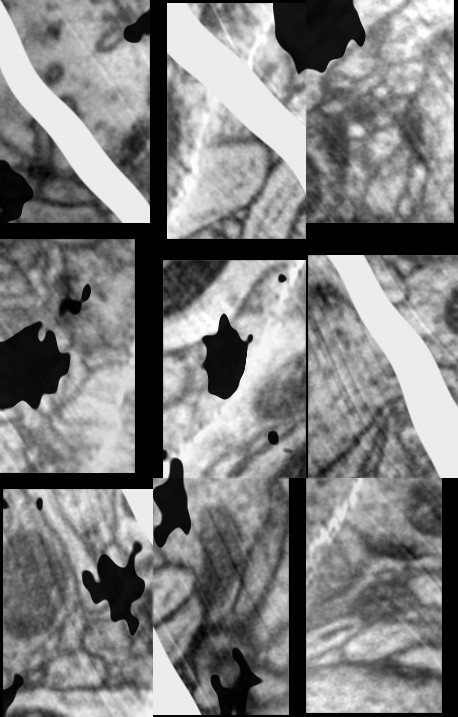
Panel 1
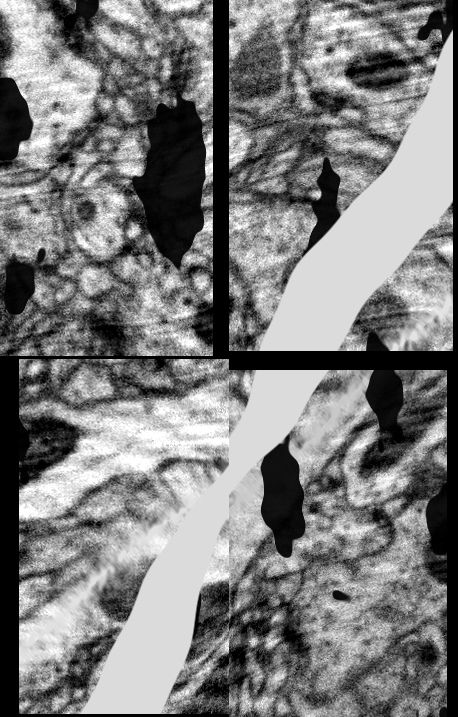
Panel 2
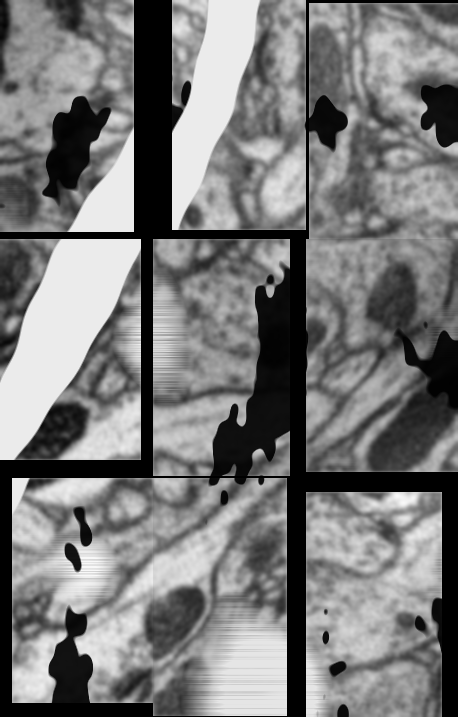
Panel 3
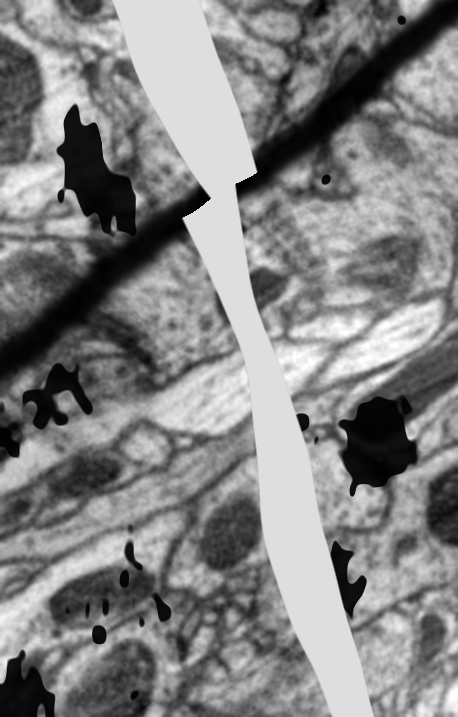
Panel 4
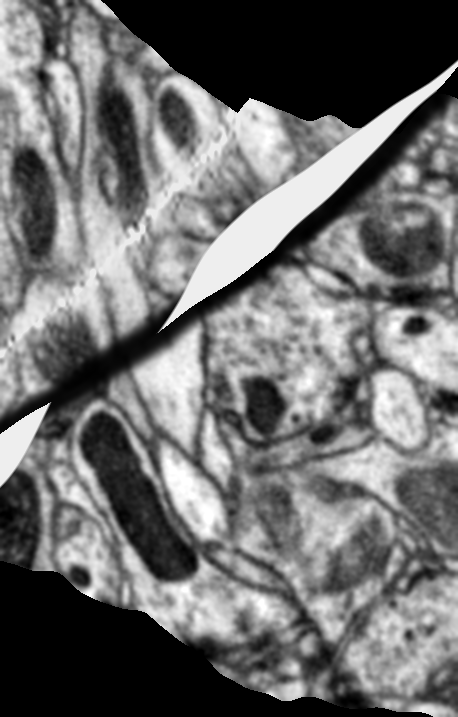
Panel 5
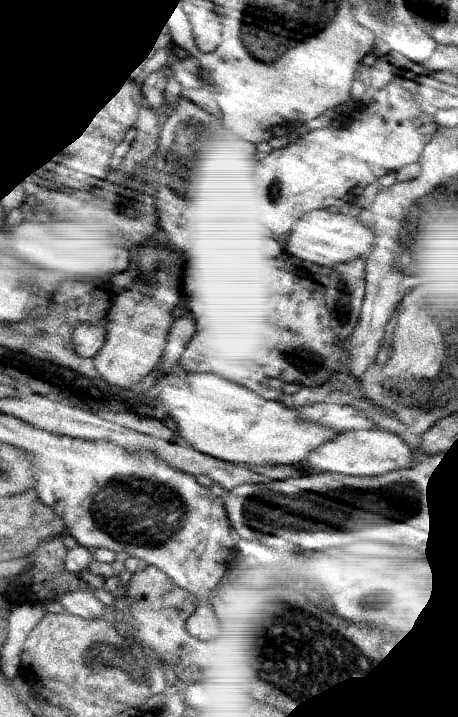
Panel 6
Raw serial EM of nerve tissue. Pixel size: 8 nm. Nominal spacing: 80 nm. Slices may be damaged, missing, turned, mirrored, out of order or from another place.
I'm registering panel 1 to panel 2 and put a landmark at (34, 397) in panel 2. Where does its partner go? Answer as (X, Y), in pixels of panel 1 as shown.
(32, 685)

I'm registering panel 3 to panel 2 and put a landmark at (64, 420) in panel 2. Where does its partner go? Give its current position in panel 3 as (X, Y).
(85, 405)

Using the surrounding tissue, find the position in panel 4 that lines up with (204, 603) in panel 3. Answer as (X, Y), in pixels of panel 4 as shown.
(158, 587)

